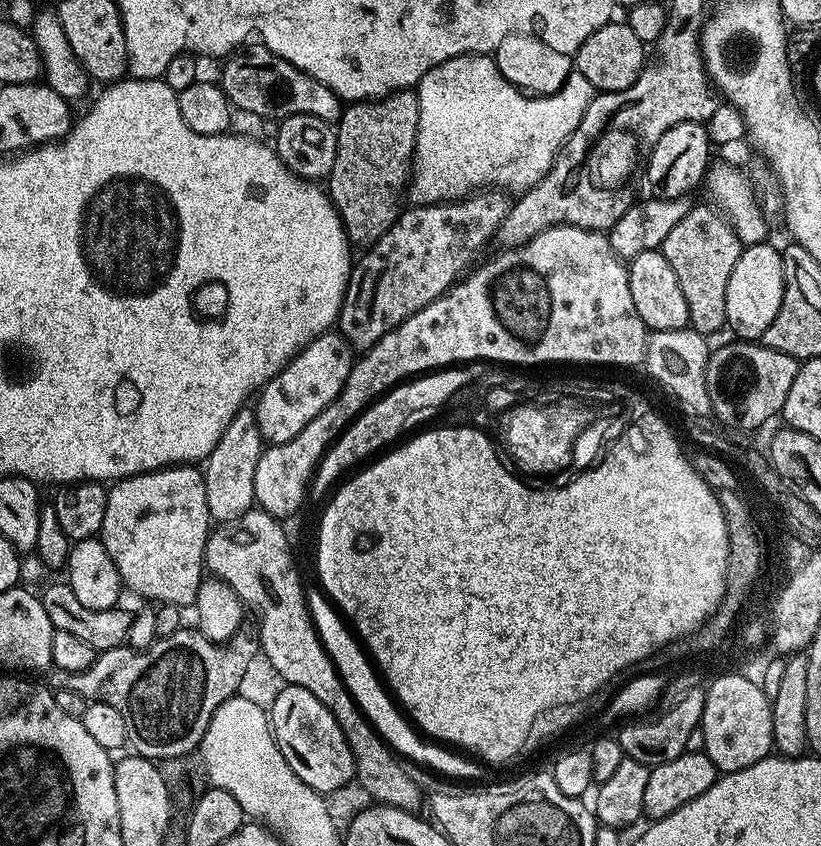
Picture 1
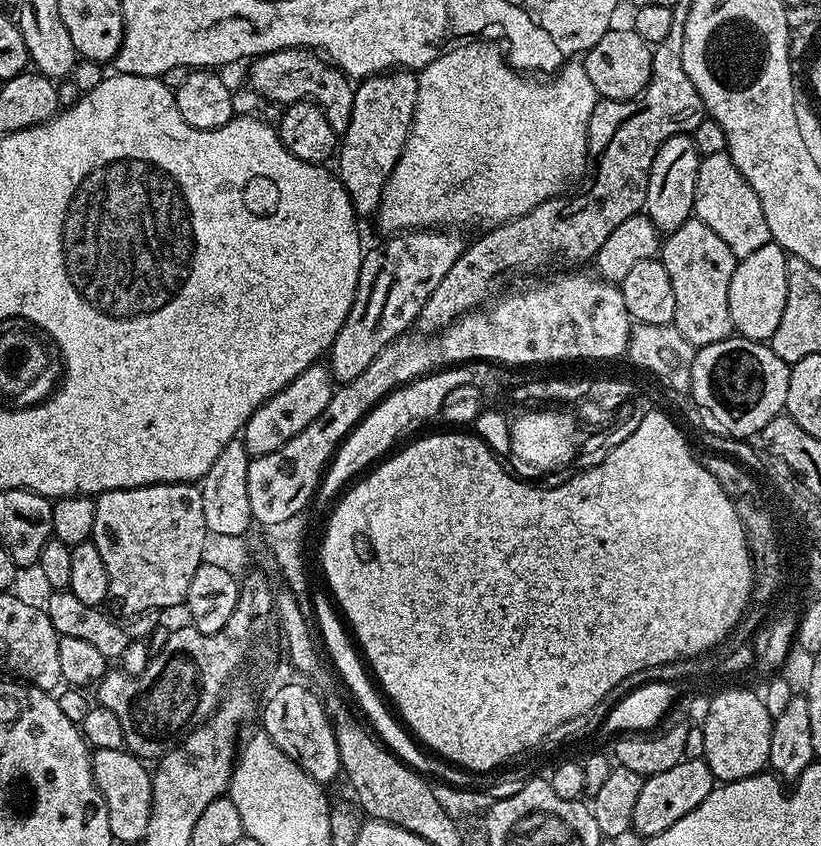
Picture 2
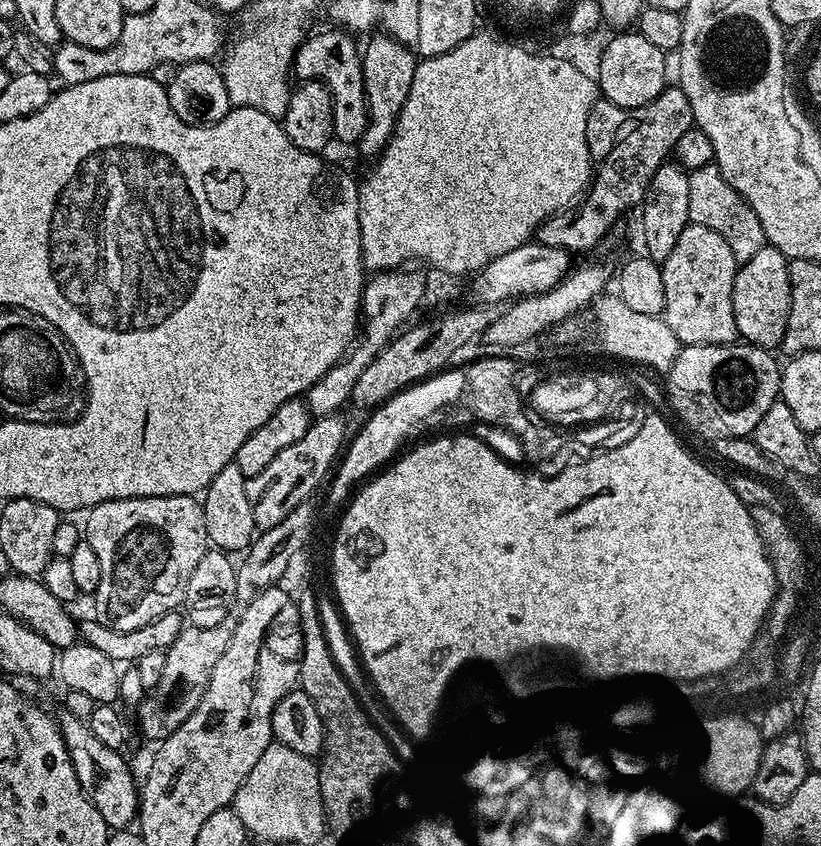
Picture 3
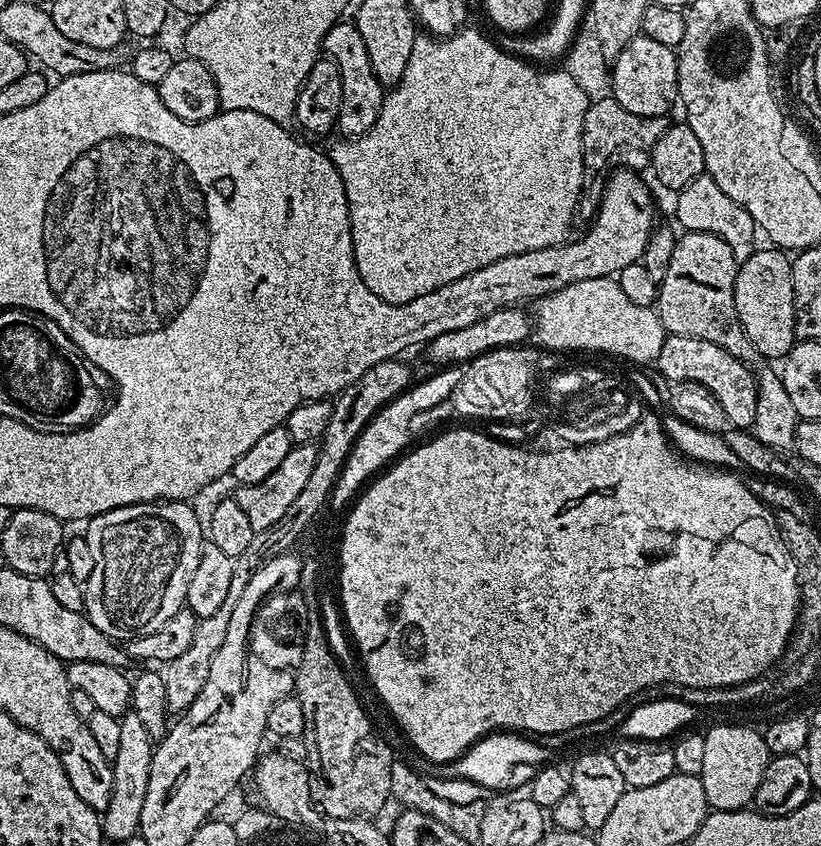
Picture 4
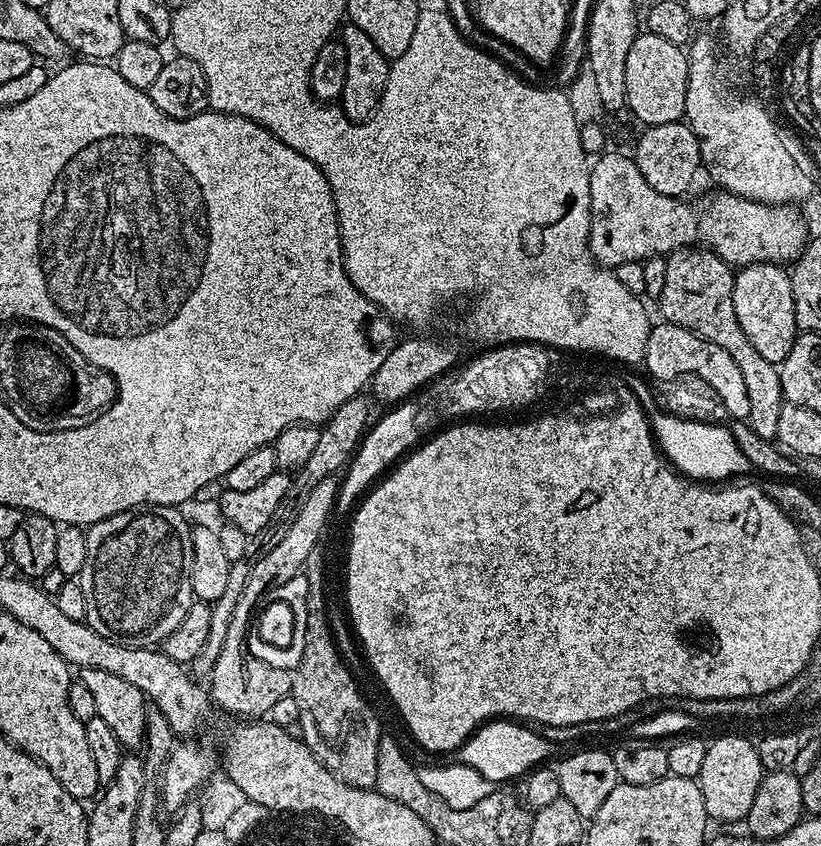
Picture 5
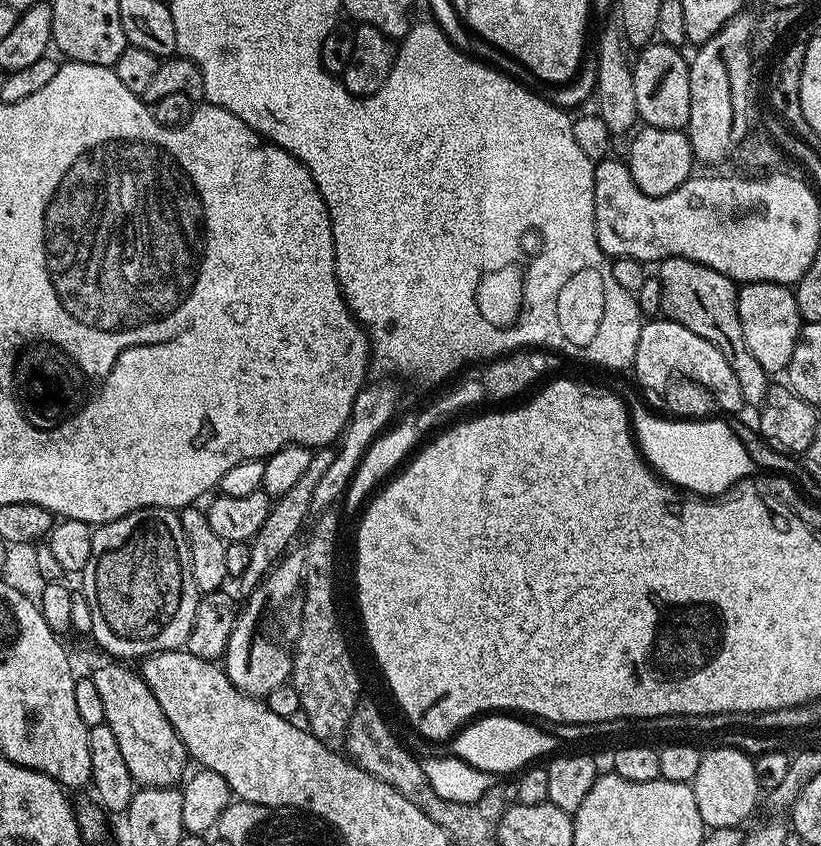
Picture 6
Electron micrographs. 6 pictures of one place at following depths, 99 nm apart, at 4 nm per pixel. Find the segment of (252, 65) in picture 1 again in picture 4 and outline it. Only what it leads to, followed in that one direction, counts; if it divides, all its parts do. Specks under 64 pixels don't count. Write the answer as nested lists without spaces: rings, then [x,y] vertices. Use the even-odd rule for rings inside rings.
[[[337,22],[328,28],[322,52],[327,59],[334,61],[338,66],[338,74],[342,74],[342,110],[338,132],[341,137],[351,138],[366,134],[366,130],[370,130],[370,126],[378,122],[386,88],[378,82],[374,66],[370,66],[370,54],[366,54],[366,42],[362,42],[362,34],[358,34],[355,23],[344,23]]]

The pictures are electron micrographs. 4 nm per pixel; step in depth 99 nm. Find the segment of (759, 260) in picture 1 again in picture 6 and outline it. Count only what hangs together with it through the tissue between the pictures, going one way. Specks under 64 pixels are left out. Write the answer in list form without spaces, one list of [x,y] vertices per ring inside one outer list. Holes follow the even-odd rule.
[[[774,282],[741,283],[736,293],[736,305],[738,318],[742,322],[742,338],[746,338],[746,346],[750,346],[750,354],[754,354],[755,360],[762,365],[762,370],[770,374],[783,373],[794,354],[794,346],[798,342],[802,327],[802,317],[798,310],[795,291],[791,287]]]

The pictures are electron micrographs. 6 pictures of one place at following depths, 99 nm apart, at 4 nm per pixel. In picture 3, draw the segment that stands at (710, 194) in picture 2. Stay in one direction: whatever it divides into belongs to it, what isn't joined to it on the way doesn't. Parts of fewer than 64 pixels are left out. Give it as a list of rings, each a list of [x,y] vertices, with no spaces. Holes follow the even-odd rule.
[[[716,164],[689,171],[689,223],[707,226],[726,238],[727,245],[734,251],[736,262],[741,265],[758,254],[767,245],[765,231],[754,210],[724,178]]]

